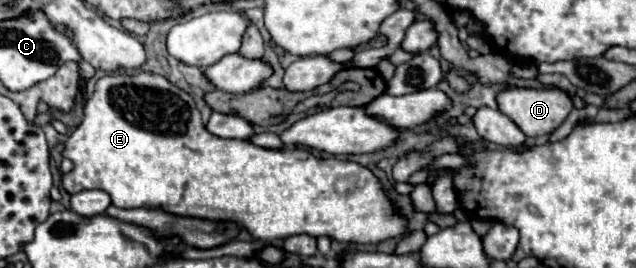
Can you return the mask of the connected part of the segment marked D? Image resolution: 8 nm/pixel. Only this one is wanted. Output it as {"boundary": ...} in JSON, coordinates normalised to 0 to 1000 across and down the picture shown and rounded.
{"boundary":[[[799,321],[789,336],[783,358],[783,403],[789,425],[796,425],[827,507],[852,507],[852,500],[868,500],[896,425],[899,410],[899,373],[896,358],[881,336],[881,328],[862,328],[862,336],[843,336],[843,328],[814,328],[814,321]]]}

